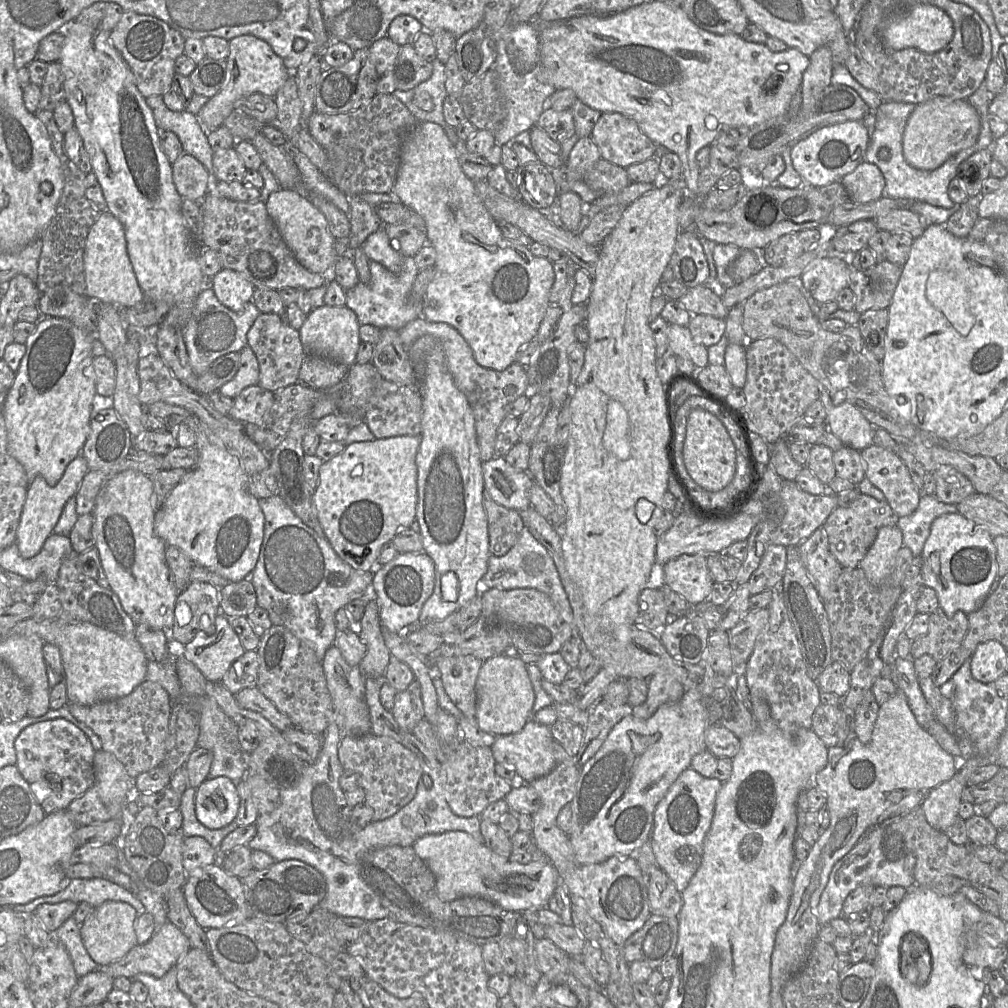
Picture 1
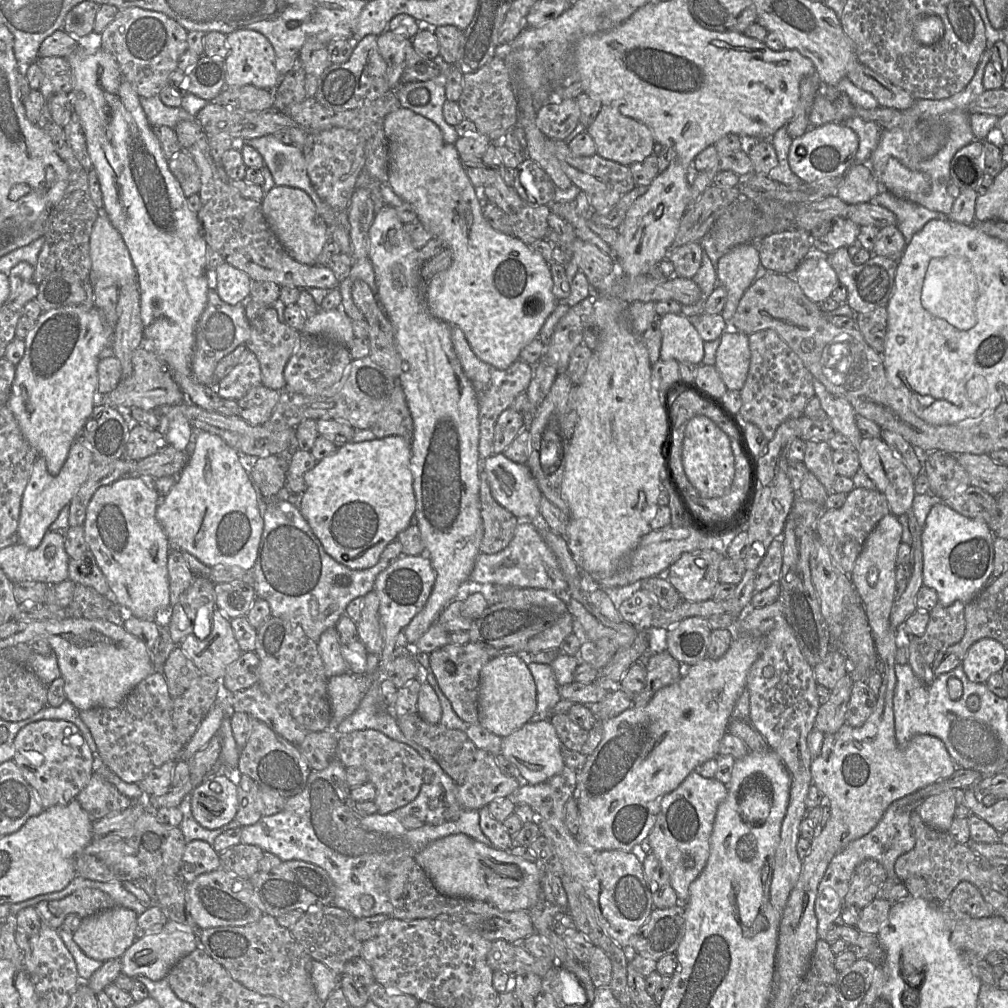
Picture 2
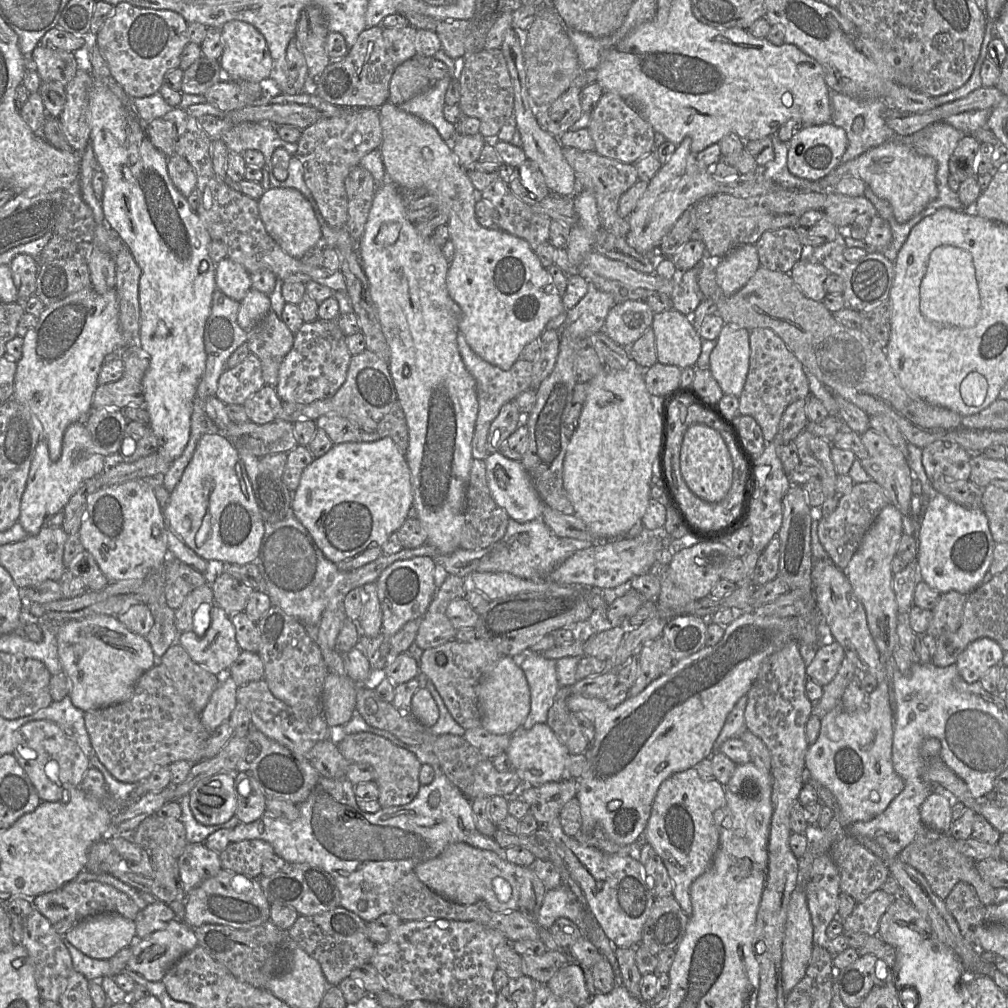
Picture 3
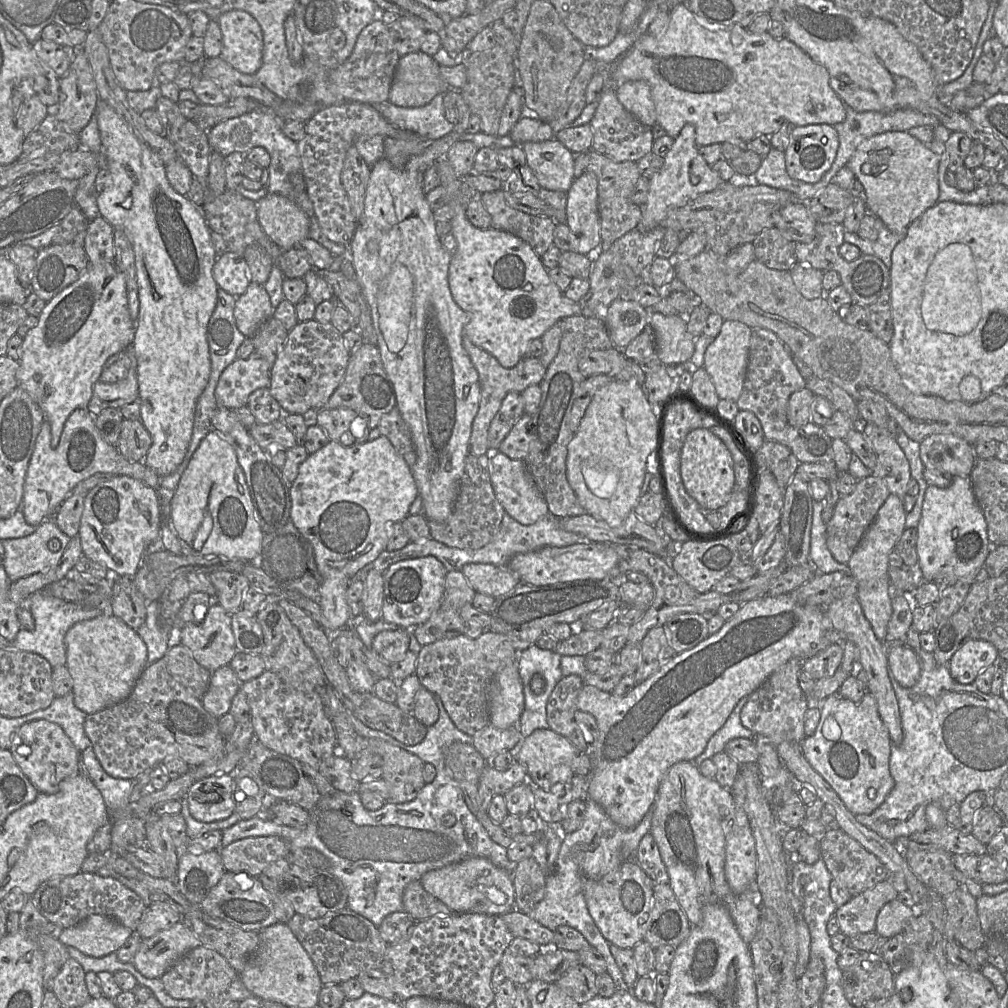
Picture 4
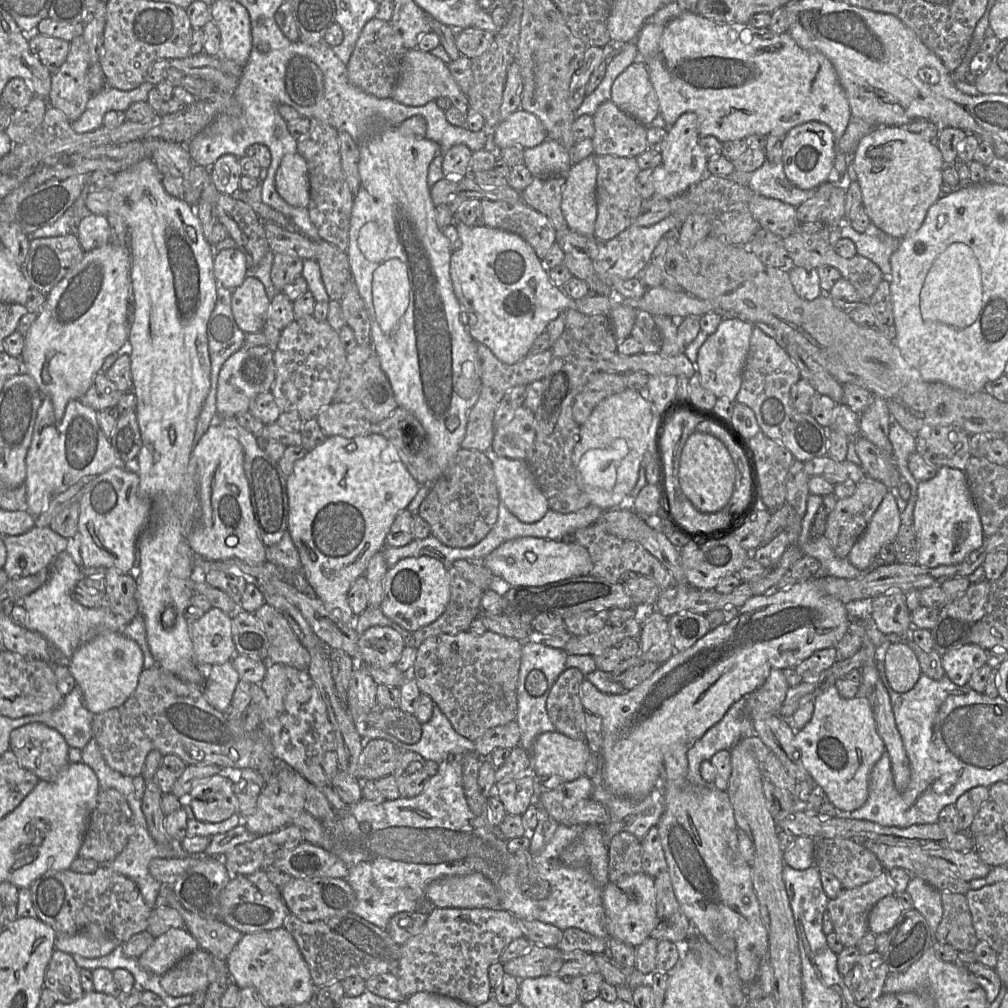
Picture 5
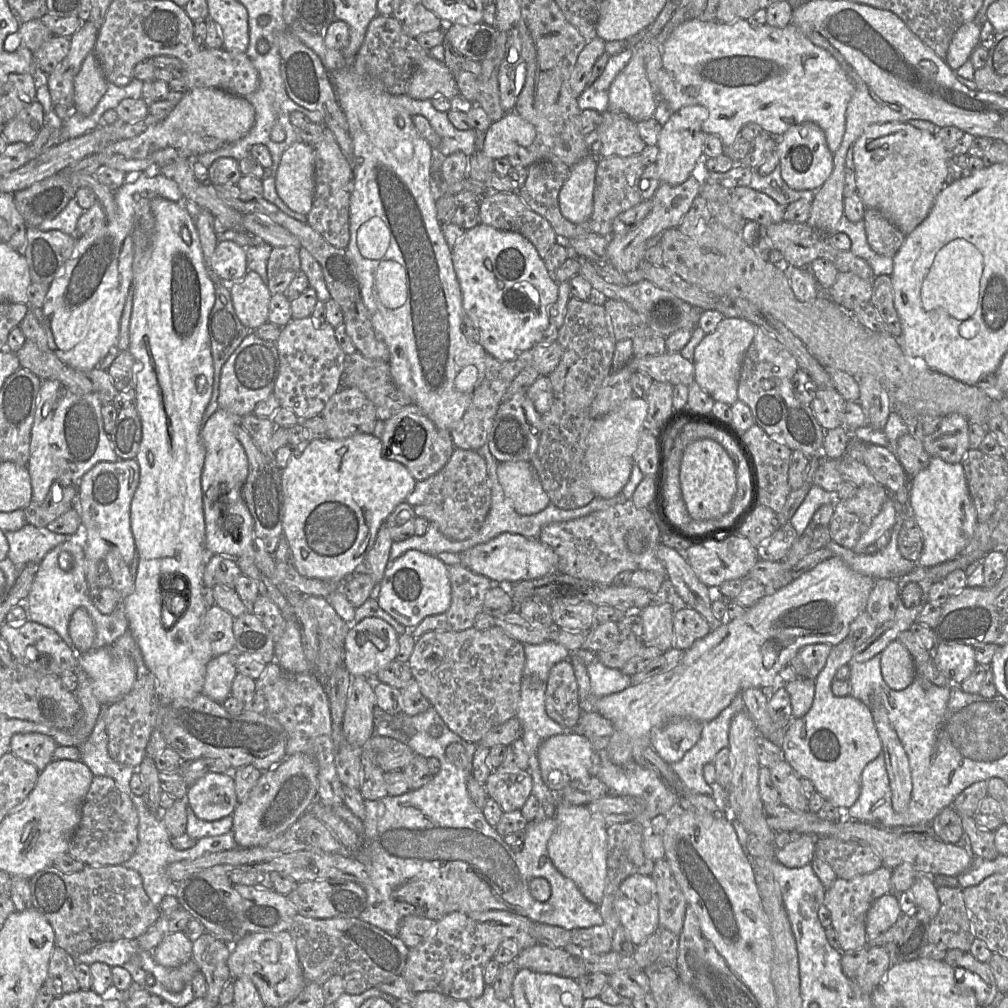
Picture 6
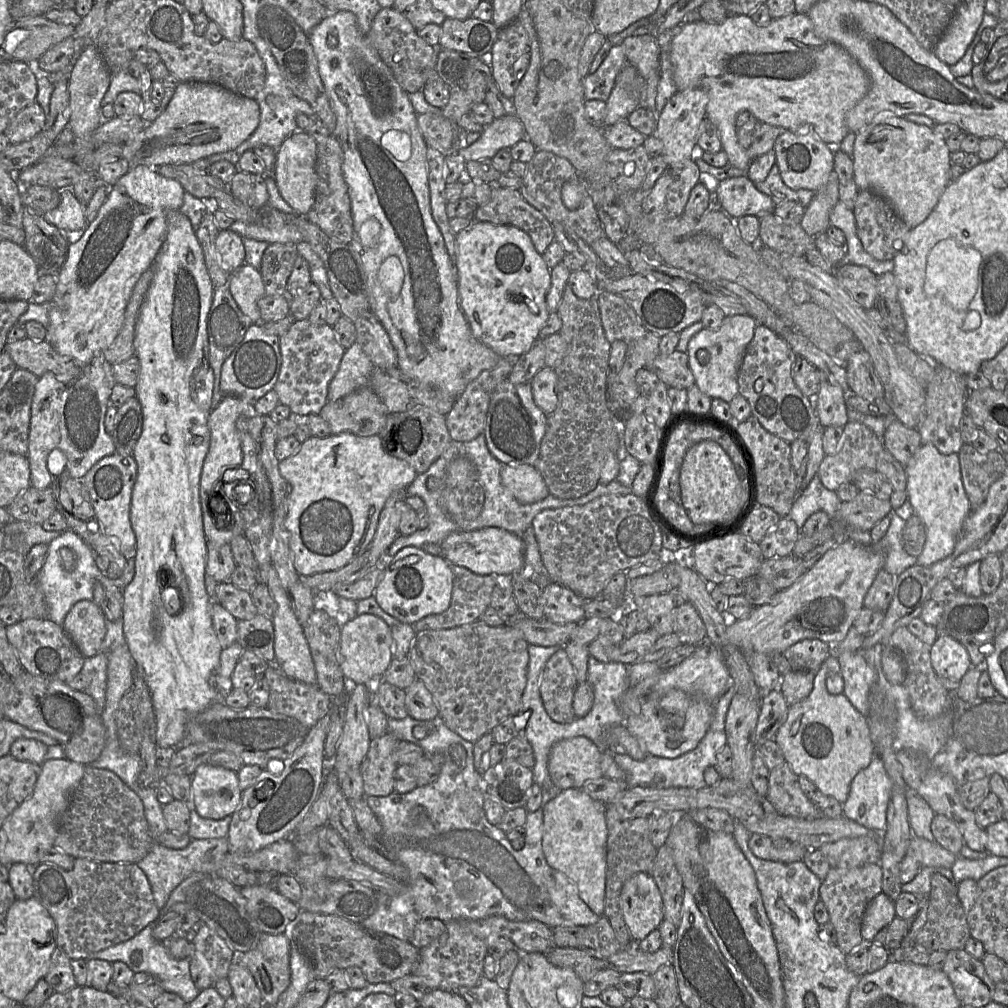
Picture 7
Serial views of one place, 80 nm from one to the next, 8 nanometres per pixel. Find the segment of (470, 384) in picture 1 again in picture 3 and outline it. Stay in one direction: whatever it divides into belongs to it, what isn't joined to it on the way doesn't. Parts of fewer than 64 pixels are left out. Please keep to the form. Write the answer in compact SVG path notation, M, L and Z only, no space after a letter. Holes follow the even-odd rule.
M459 332L457 345L462 361L467 371L476 382L478 397L478 413L475 422L474 434L471 442L473 459L485 460L488 455L487 439L492 421L497 417L503 405L514 401L522 392L529 390L532 381L533 363L519 358L509 370L501 370L477 356L469 347L464 335Z

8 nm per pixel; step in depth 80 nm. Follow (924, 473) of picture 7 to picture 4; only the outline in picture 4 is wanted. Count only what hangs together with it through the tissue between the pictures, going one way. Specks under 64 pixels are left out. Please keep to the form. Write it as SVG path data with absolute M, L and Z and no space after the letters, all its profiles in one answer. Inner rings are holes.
M953 476L947 488L929 485L917 526L918 565L924 579L942 586L956 582L973 584L993 543L988 539L987 522L974 495L970 476Z

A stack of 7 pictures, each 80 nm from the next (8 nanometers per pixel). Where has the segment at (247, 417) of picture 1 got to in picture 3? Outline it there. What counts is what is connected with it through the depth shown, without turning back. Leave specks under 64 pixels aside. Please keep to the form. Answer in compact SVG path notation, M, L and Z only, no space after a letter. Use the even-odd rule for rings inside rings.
M265 384L252 394L243 406L251 422L264 425L276 420L282 402L275 388Z

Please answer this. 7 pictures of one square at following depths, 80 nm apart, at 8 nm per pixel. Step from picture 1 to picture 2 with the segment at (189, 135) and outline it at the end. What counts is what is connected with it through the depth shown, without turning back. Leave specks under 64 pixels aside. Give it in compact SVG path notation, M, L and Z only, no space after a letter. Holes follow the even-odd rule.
M159 95L148 98L140 97L140 104L152 127L168 126L174 129L181 121L196 119L182 107L164 105Z

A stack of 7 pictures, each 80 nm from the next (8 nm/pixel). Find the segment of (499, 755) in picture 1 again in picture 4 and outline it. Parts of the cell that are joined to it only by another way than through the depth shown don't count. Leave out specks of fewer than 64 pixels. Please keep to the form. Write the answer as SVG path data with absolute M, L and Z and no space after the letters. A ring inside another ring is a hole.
M536 729L528 737L522 738L515 751L515 758L527 771L527 781L545 791L556 783L566 782L574 775L573 761L581 753L564 736L548 729Z

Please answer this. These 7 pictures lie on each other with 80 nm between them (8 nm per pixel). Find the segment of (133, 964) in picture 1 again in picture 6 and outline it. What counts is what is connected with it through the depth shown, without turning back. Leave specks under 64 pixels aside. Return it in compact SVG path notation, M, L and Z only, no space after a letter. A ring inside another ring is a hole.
M185 932L165 935L152 951L154 960L165 967L175 968L192 959L193 942Z

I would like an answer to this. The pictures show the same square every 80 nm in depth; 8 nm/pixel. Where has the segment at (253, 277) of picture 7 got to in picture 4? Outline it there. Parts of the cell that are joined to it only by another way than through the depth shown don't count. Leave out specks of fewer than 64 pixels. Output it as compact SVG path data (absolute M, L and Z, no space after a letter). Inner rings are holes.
M251 281L246 292L236 297L236 326L244 336L252 337L261 324L273 315L273 310L264 286Z

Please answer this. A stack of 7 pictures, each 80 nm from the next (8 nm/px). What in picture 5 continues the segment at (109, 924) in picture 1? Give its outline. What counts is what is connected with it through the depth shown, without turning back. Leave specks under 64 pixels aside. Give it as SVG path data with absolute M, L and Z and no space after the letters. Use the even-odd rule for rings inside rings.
M91 923L73 936L56 937L55 949L84 958L99 958L108 955L120 944L123 943L103 926Z

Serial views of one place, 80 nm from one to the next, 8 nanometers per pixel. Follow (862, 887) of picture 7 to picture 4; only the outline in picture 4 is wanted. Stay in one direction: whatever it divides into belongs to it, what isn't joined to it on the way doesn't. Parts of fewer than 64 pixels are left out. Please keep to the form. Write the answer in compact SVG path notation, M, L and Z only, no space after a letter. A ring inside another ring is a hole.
M883 880L853 896L846 904L836 909L839 932L847 937L874 932L879 911L885 904L896 899L897 894L893 886Z

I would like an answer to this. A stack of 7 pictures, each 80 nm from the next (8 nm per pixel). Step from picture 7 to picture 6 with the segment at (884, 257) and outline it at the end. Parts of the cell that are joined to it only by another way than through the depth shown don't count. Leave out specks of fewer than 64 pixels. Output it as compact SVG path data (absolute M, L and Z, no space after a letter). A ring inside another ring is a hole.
M866 209L863 222L870 247L880 255L895 256L906 235L876 209Z

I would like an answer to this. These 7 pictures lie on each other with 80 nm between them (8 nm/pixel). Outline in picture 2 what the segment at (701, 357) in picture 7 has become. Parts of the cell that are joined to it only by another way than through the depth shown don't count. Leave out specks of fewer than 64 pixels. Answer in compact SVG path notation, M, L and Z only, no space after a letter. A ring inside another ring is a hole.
M726 329L716 352L715 368L727 390L740 391L750 364L749 335Z

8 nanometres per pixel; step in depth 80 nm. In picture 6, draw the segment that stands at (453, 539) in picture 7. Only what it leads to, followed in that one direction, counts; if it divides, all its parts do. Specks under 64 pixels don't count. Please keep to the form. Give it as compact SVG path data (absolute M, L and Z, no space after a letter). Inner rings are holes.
M502 533L488 542L475 545L460 554L461 564L491 581L517 583L534 580L557 572L558 556L547 544L519 534Z

